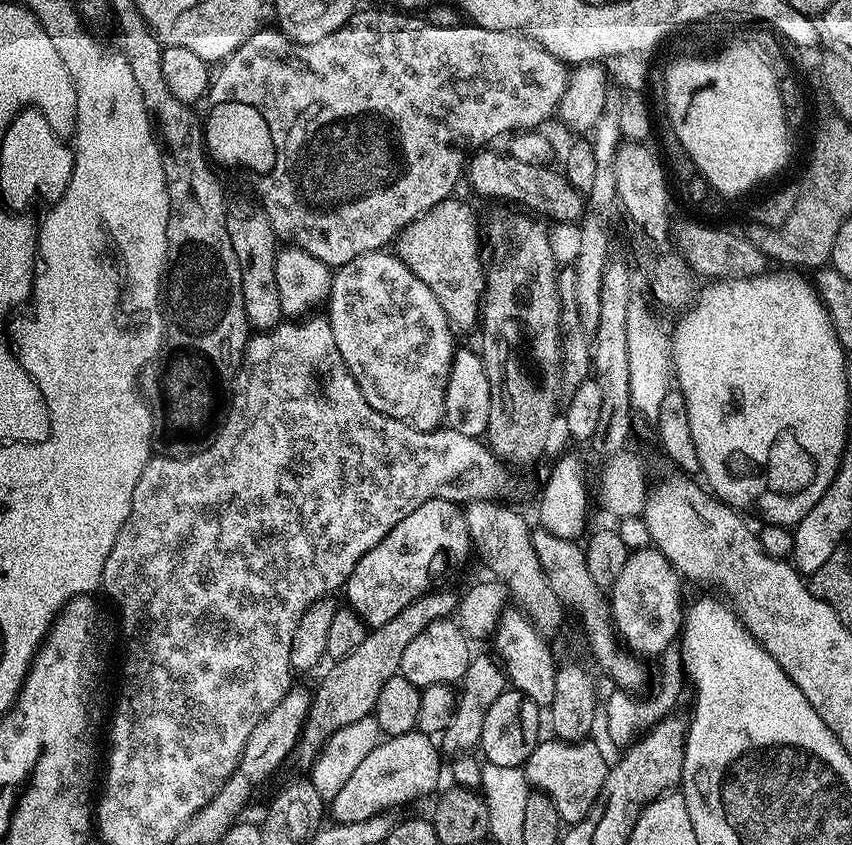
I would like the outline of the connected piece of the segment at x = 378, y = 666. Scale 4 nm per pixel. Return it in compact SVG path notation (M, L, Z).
M429 590L419 596L406 610L402 610L390 622L371 629L364 641L354 648L353 652L346 654L331 665L333 667L324 676L324 681L314 689L311 697L308 718L304 721L303 739L308 739L309 753L320 751L323 744L342 726L350 722L358 722L358 718L366 718L376 711L378 694L386 682L400 671L402 654L430 622L438 622L451 617L458 608L457 593L436 592Z

